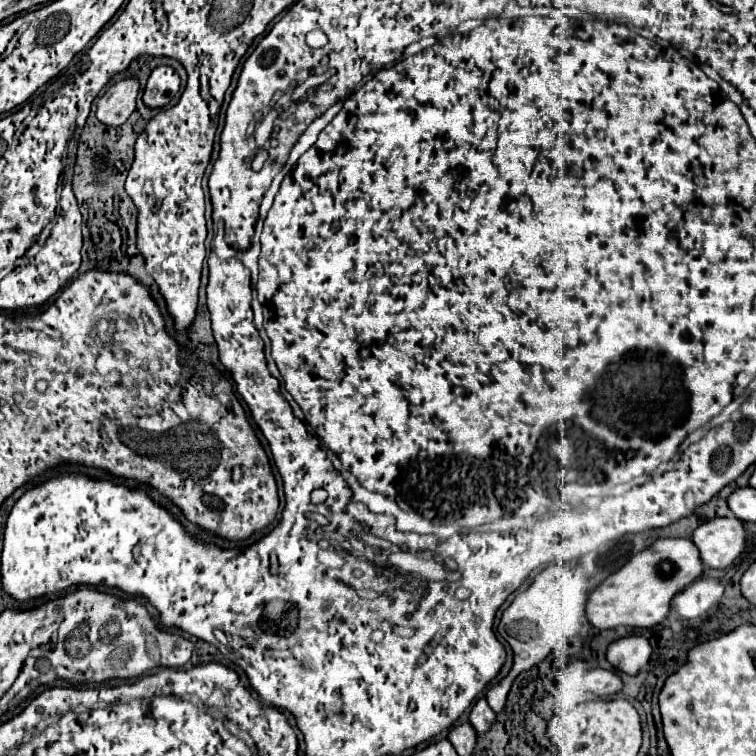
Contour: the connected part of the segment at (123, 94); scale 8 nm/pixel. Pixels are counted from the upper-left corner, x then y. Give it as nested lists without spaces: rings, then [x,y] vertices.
[[[126,78],[126,80],[116,82],[98,100],[96,118],[108,126],[124,124],[136,108],[136,96],[138,96],[138,80],[136,78]]]

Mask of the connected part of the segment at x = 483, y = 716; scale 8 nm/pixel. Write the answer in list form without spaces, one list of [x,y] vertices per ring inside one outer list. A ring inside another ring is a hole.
[[[480,698],[480,700],[474,704],[472,712],[470,712],[470,724],[474,726],[474,730],[476,730],[478,734],[484,734],[494,722],[496,722],[496,714],[494,714],[492,708],[488,706],[488,702],[486,702],[484,698]]]

